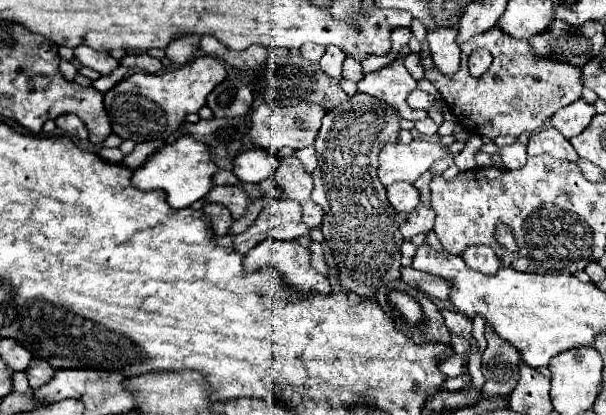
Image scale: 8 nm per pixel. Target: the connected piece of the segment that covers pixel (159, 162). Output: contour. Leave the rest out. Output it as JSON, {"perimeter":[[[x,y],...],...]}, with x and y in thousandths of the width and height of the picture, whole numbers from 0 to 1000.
{"perimeter":[[[302,325],[282,349],[269,349],[262,364],[256,364],[229,407],[219,412],[219,451],[233,460],[246,455],[269,455],[276,470],[276,489],[285,504],[305,504],[315,489],[335,480],[348,451],[351,451],[351,422],[358,417],[358,388],[375,378],[371,354],[345,354],[318,325]]]}

